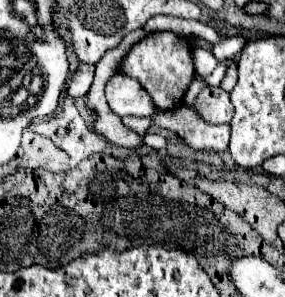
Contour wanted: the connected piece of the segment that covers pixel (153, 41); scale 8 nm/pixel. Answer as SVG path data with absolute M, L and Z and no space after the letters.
M153 32L141 38L129 54L119 64L117 74L135 78L141 88L151 96L151 102L157 110L167 112L175 110L183 104L189 84L195 80L195 64L193 64L193 50L187 38L173 34L173 32Z

